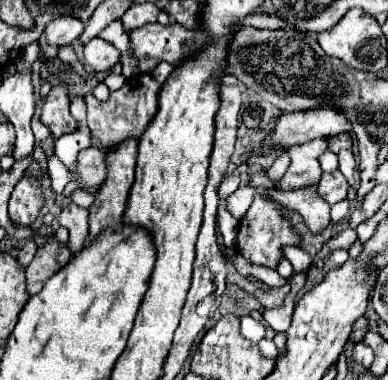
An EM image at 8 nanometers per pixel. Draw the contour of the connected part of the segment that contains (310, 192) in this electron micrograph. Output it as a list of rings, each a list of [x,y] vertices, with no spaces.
[[[318,183],[300,187],[294,191],[280,191],[280,193],[276,191],[276,193],[270,193],[270,197],[282,203],[284,207],[300,213],[312,233],[320,233],[330,225],[330,205],[318,195],[316,189],[318,189]]]

